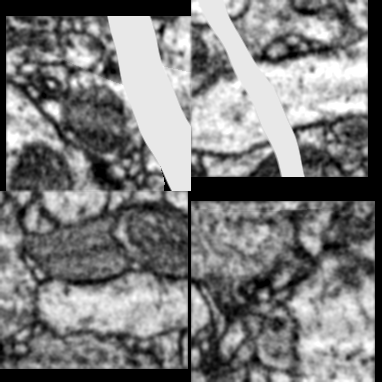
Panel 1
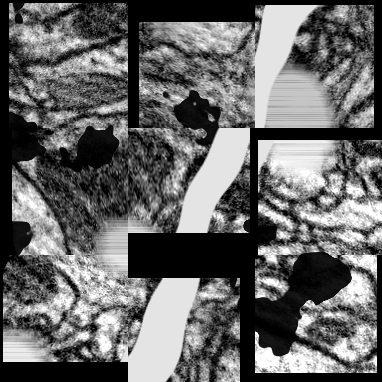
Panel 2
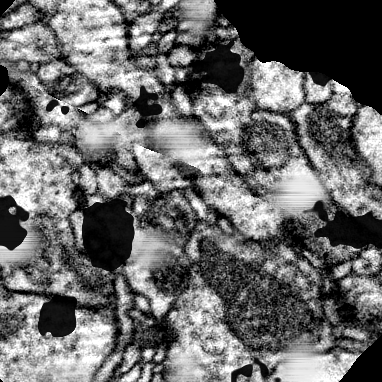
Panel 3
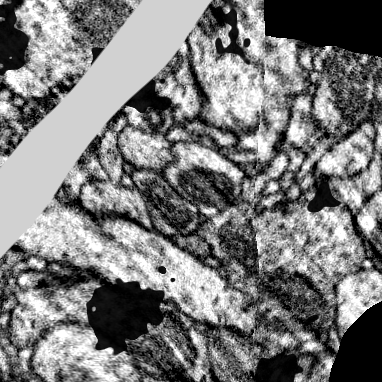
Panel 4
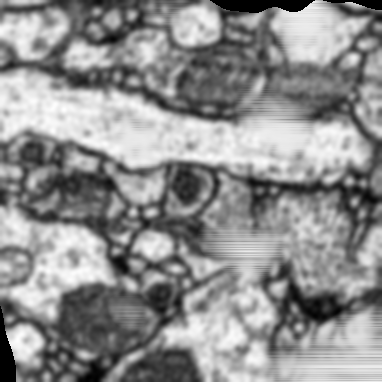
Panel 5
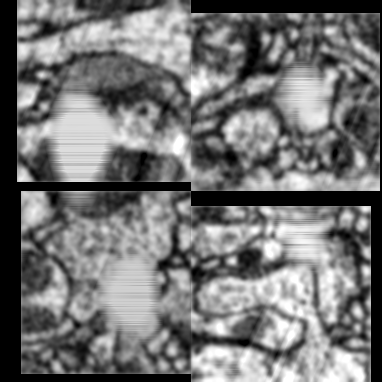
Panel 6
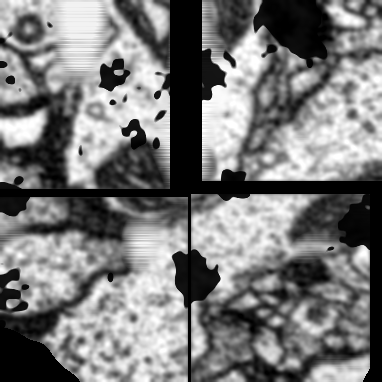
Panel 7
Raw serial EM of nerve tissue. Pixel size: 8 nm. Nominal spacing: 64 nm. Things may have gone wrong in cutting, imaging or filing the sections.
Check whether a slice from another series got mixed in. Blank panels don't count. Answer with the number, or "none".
7

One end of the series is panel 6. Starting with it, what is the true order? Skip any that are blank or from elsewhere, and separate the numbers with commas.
6, 2, 3, 4, 1, 5

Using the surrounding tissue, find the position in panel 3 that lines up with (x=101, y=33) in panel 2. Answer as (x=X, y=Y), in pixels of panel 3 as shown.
(x=327, y=161)

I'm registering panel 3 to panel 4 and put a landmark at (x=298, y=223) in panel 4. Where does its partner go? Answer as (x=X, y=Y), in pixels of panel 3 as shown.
(x=193, y=350)

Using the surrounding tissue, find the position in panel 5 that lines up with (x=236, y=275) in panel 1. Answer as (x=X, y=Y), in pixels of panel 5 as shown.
(x=314, y=293)

